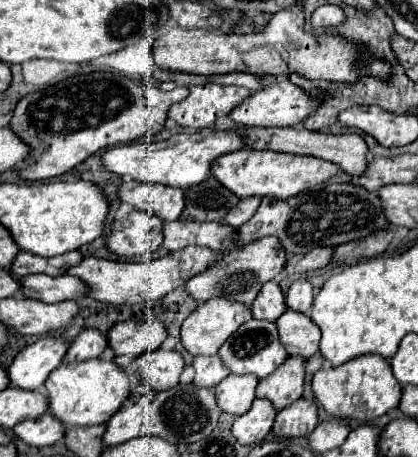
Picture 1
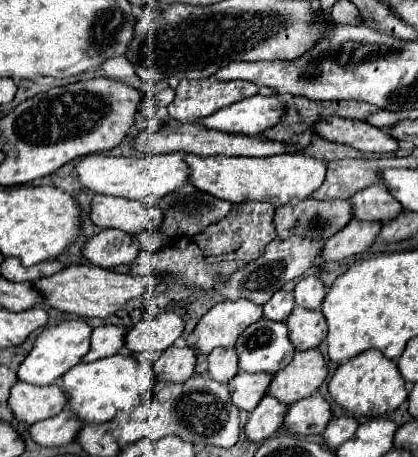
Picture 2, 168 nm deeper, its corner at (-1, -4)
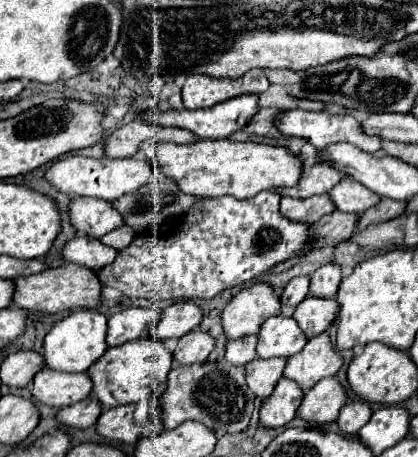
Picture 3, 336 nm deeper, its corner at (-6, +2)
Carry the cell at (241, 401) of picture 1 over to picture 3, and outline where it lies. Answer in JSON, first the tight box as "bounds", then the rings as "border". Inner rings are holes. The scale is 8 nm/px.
{"bounds":[246,357,286,397],"border":[[[280,357],[274,359],[254,359],[246,365],[246,385],[248,389],[258,395],[258,397],[268,397],[274,389],[274,385],[278,383],[278,379],[282,377],[286,361]]]}

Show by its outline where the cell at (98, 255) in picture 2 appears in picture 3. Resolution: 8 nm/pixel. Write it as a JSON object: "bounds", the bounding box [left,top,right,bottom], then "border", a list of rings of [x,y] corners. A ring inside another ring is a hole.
{"bounds":[64,237,118,271],"border":[[[74,237],[64,247],[64,259],[70,263],[80,263],[88,269],[100,271],[104,265],[110,265],[118,255],[118,249],[104,245],[96,237]]]}

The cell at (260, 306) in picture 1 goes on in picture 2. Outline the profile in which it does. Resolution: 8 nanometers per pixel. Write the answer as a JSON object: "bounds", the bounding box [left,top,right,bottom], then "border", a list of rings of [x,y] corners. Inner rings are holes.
{"bounds":[263,289,295,321],"border":[[[283,289],[277,291],[267,305],[263,305],[265,317],[273,319],[273,321],[285,321],[293,309],[295,309],[293,291],[283,291]]]}

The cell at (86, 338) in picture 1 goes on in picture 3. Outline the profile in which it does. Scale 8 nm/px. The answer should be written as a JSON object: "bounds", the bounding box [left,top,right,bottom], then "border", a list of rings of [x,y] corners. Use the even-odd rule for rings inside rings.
{"bounds":[106,307,158,347],"border":[[[130,307],[122,313],[116,313],[108,319],[108,333],[106,343],[108,347],[122,345],[132,339],[140,339],[144,335],[144,329],[148,329],[150,323],[158,319],[158,311],[152,309],[138,309]]]}

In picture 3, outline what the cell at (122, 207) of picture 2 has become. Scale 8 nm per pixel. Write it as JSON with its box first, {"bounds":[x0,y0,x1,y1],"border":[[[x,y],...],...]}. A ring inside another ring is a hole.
{"bounds":[70,197,124,237],"border":[[[76,197],[70,203],[70,221],[78,231],[102,237],[124,225],[122,215],[108,201],[96,197]]]}

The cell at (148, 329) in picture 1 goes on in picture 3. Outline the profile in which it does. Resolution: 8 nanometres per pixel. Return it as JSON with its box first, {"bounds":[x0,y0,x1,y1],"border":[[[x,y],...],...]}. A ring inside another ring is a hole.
{"bounds":[148,301,202,341],"border":[[[178,301],[162,309],[160,321],[148,329],[148,337],[164,341],[168,337],[182,337],[188,331],[196,329],[202,321],[202,311],[192,301]]]}

